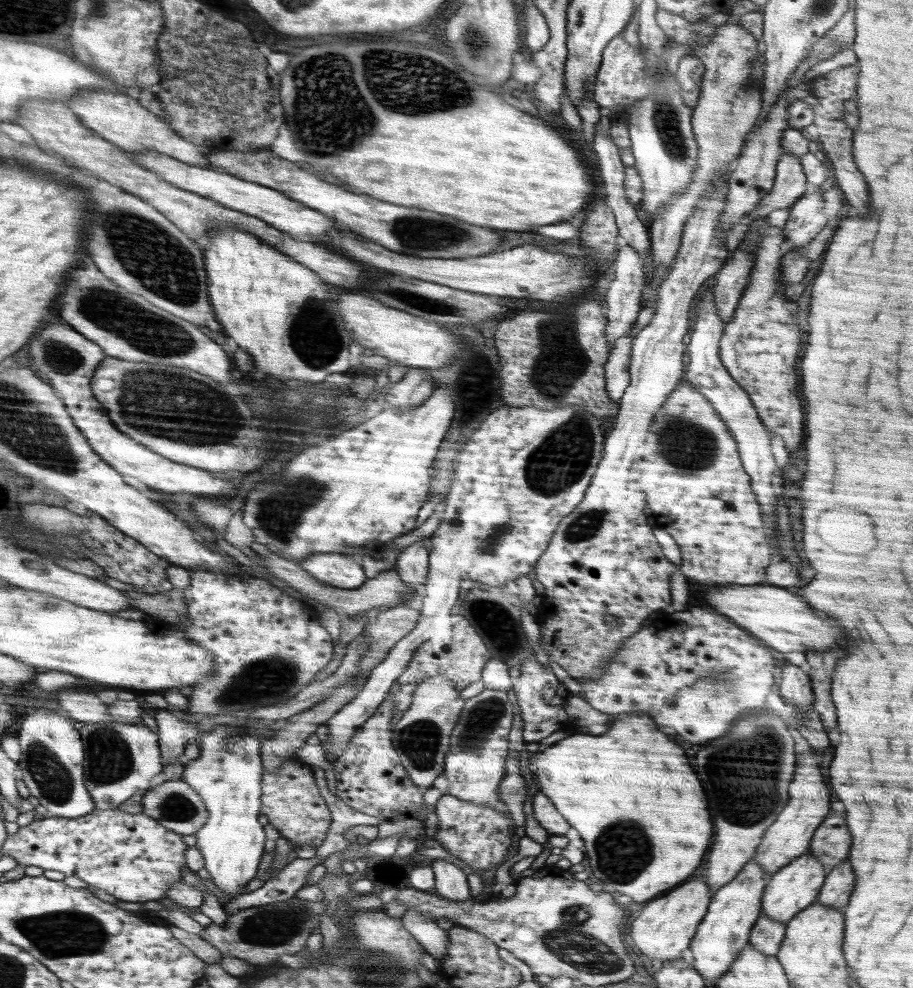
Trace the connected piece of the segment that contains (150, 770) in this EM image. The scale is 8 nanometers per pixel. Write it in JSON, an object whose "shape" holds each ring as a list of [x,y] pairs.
{"shape":[[[111,716],[94,724],[84,724],[81,730],[84,744],[84,785],[94,799],[98,810],[116,809],[137,792],[146,792],[152,786],[152,778],[164,771],[160,759],[157,734],[146,724],[120,724]]]}

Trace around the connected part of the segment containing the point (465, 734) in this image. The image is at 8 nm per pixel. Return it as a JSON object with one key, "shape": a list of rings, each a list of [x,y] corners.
{"shape":[[[485,689],[478,696],[465,700],[462,713],[450,735],[443,773],[450,782],[448,795],[478,806],[490,806],[511,818],[506,803],[498,797],[498,786],[506,776],[508,735],[515,711],[509,702],[508,693],[504,690]]]}

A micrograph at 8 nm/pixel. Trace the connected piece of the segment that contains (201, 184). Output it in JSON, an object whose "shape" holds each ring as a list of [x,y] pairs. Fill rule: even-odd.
{"shape":[[[138,152],[138,154],[132,154],[130,160],[162,176],[162,179],[166,179],[166,182],[174,186],[188,190],[188,192],[195,192],[195,194],[208,198],[225,208],[242,213],[246,212],[250,216],[260,216],[264,222],[270,222],[270,226],[290,232],[290,234],[318,234],[320,236],[320,234],[326,234],[336,228],[336,222],[326,218],[326,214],[312,210],[292,198],[286,198],[278,190],[270,190],[268,186],[242,180],[242,178],[224,172],[224,170],[186,164],[158,152]]]}

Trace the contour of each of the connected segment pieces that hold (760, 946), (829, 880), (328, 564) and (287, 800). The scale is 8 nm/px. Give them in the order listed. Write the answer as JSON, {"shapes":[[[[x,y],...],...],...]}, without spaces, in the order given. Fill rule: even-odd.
{"shapes":[[[[761,914],[750,931],[749,945],[754,950],[766,954],[765,956],[776,957],[784,940],[785,932],[786,924],[784,922],[772,920],[772,918]]],[[[842,862],[838,868],[834,868],[826,875],[826,880],[820,888],[816,901],[820,906],[840,910],[848,904],[852,888],[854,888],[854,876],[852,876],[850,864]]],[[[312,554],[299,562],[316,580],[336,588],[356,589],[367,580],[362,565],[342,554]]],[[[292,758],[284,761],[276,771],[263,769],[260,802],[260,814],[266,816],[269,824],[294,847],[317,847],[324,842],[330,830],[331,813],[320,794],[312,766],[299,758]]]]}

